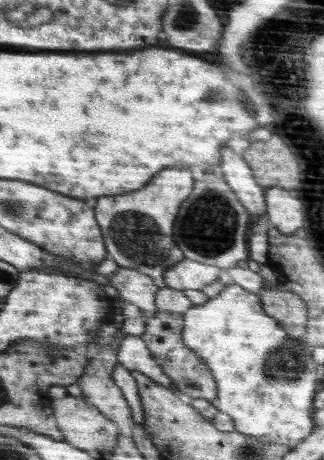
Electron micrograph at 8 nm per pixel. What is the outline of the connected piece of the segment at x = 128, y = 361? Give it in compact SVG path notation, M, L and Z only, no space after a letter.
M124 334L122 341L121 346L119 346L117 362L125 365L131 371L146 373L148 377L151 377L151 380L178 394L178 390L175 390L170 377L152 358L141 336Z

